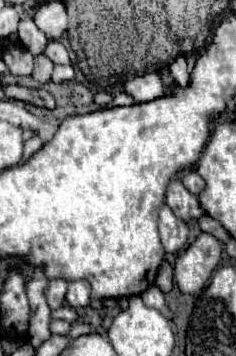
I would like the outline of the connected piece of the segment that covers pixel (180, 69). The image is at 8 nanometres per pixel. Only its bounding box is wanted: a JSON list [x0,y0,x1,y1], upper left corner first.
[170,55,188,85]

